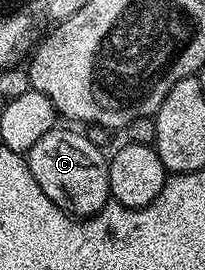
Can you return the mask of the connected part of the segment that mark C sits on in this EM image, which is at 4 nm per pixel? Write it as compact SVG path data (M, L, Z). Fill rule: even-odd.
M57 127L46 132L40 139L26 152L26 160L30 167L30 175L34 175L34 179L38 183L38 187L42 187L42 191L46 191L46 195L55 203L58 208L65 209L77 219L85 217L93 217L97 211L103 209L109 204L110 194L108 192L108 163L109 158L104 157L104 153L87 137L84 133L79 133L79 128L68 127L72 129L63 129Z

